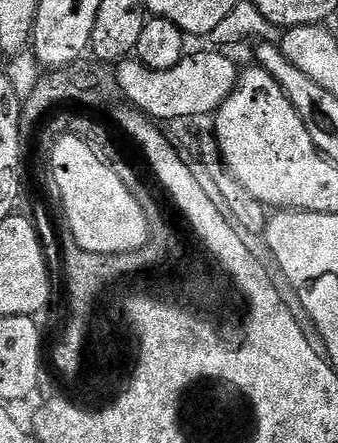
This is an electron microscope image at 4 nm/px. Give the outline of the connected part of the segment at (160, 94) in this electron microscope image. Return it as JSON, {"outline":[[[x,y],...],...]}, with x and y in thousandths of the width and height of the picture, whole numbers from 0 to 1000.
{"outline":[[[648,113],[556,120],[512,153],[459,158],[402,131],[373,131],[340,153],[355,210],[402,248],[467,275],[565,271],[565,264],[633,260],[695,203],[707,151]]]}

